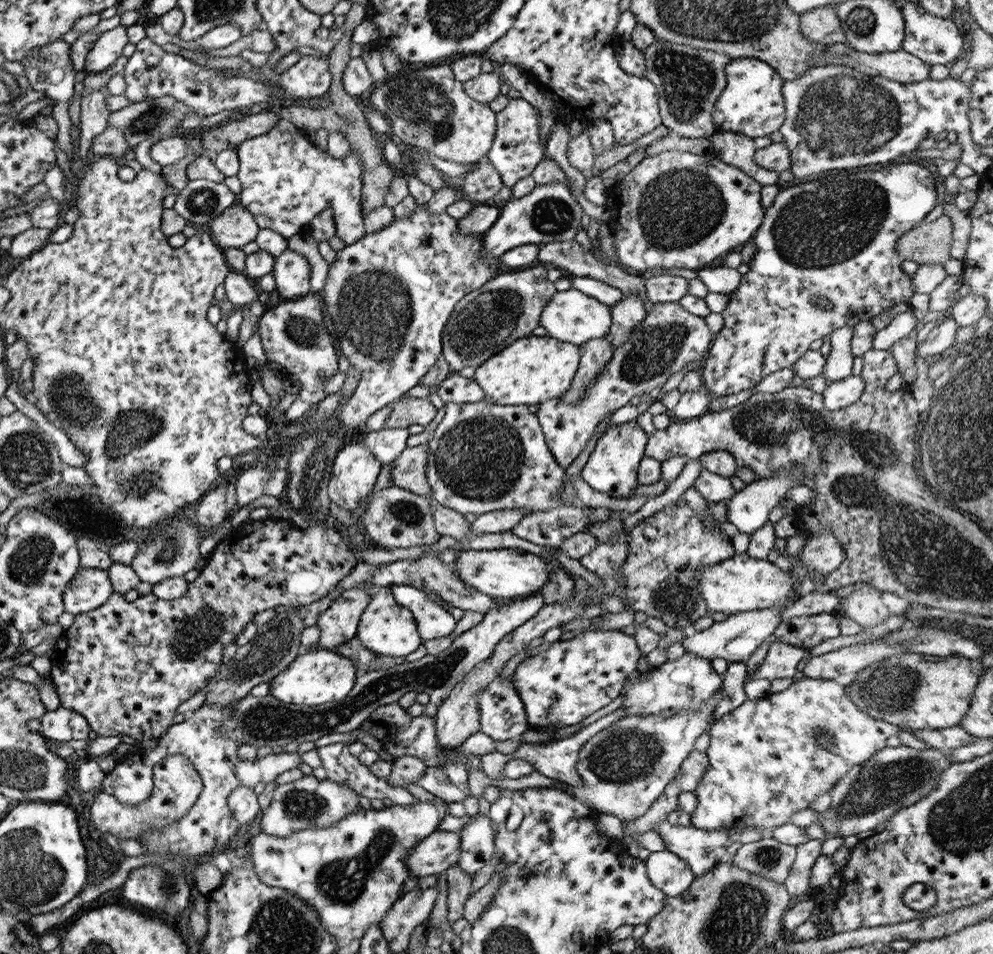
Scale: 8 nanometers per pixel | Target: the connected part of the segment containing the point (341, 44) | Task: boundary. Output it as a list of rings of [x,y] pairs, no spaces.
[[[352,2],[348,13],[338,22],[337,27],[343,32],[343,36],[333,46],[333,50],[329,51],[328,70],[331,74],[331,81],[326,93],[329,97],[328,105],[320,109],[291,105],[279,108],[276,111],[279,119],[292,122],[300,131],[311,128],[315,131],[323,129],[327,134],[333,134],[333,131],[337,131],[337,134],[341,132],[341,134],[345,136],[345,140],[348,140],[350,149],[357,154],[355,158],[358,158],[361,163],[362,185],[360,188],[360,213],[363,214],[363,216],[370,210],[375,210],[384,204],[384,198],[393,177],[392,167],[385,161],[382,154],[383,142],[379,141],[378,134],[375,134],[375,132],[369,129],[366,123],[367,114],[365,114],[361,108],[363,104],[362,99],[347,94],[341,86],[343,70],[345,70],[345,66],[347,66],[347,62],[350,60],[351,34],[353,34],[353,28],[355,28],[357,24],[367,20],[366,9],[367,4],[365,2]]]

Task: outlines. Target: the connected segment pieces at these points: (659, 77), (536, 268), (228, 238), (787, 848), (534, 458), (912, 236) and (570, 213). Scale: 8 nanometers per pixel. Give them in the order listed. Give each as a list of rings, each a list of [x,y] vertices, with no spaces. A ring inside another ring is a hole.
[[[654,39],[645,51],[645,78],[657,90],[658,113],[661,124],[684,138],[703,138],[716,131],[713,124],[713,105],[725,88],[725,66],[733,58],[709,49],[695,49],[687,45],[667,44]]]
[[[536,263],[524,268],[512,269],[509,273],[499,273],[491,281],[485,282],[481,288],[467,293],[458,300],[445,321],[440,338],[441,357],[448,363],[451,374],[456,374],[464,366],[477,368],[490,356],[509,346],[511,342],[531,335],[531,330],[539,325],[542,308],[556,292],[554,284],[547,280],[545,274],[547,267]]]
[[[239,205],[223,210],[219,216],[210,220],[204,229],[210,233],[214,244],[222,250],[240,249],[254,240],[260,230],[251,213]]]
[[[765,836],[742,844],[729,861],[741,870],[753,872],[760,878],[783,883],[794,861],[796,848]]]
[[[481,400],[461,404],[446,403],[443,407],[443,417],[426,444],[425,475],[432,498],[440,506],[461,515],[469,513],[477,516],[493,510],[525,510],[532,513],[579,505],[577,502],[567,503],[559,497],[564,469],[553,460],[537,417],[529,413],[525,405],[503,406]]]
[[[940,215],[935,220],[913,227],[896,240],[896,253],[905,260],[911,260],[918,265],[940,264],[950,258],[952,243],[952,226],[948,216]]]
[[[543,182],[533,187],[529,194],[501,204],[497,220],[483,233],[480,254],[484,254],[484,258],[498,258],[514,246],[572,240],[582,210],[570,192],[568,184]]]

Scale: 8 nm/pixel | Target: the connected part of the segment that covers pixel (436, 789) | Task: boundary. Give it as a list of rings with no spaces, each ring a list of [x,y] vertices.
[[[427,767],[423,774],[416,780],[416,783],[424,788],[429,794],[444,800],[445,802],[460,802],[466,797],[463,790],[455,787],[447,775],[445,775],[444,768]]]

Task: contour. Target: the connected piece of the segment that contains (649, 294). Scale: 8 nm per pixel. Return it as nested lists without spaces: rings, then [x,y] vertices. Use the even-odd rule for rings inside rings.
[[[650,275],[644,280],[645,297],[653,304],[678,302],[687,294],[687,279],[671,275]]]

